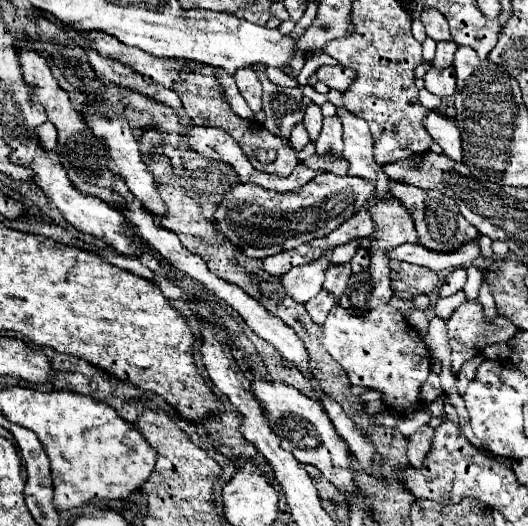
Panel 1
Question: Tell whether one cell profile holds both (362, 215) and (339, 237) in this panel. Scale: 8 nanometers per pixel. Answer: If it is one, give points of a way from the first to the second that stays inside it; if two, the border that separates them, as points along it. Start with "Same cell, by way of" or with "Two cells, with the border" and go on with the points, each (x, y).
Same cell, by way of (349, 228)

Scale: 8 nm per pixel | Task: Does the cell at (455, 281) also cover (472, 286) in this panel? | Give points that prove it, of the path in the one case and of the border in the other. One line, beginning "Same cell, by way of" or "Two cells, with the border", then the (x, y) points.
Two cells, with the border (463, 290), (464, 286), (466, 285), (466, 282), (468, 281), (468, 271), (466, 267)

